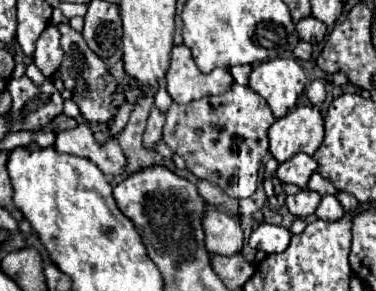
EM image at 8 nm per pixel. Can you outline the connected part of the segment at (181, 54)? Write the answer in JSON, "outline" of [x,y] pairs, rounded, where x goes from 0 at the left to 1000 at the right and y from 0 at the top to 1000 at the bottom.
{"outline":[[[492,151],[460,158],[455,234],[444,247],[444,316],[471,357],[497,357],[540,330],[593,323],[614,302],[620,261],[604,234],[572,234],[561,254],[540,254]]]}

